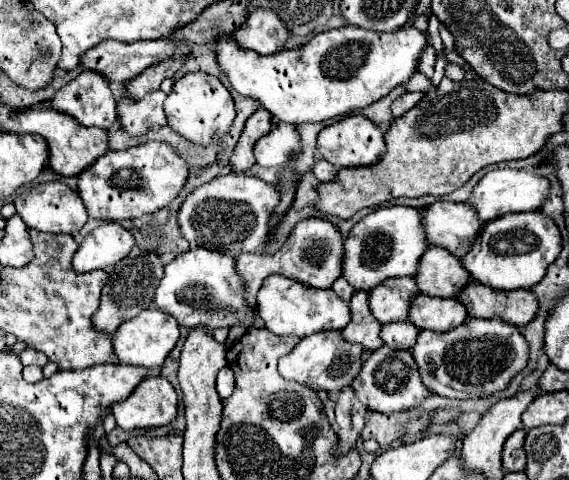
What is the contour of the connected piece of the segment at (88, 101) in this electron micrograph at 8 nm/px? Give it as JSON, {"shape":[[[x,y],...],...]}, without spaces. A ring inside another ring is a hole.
{"shape":[[[82,70],[50,100],[54,110],[70,114],[82,126],[108,130],[116,120],[116,100],[110,82],[96,70]]]}

